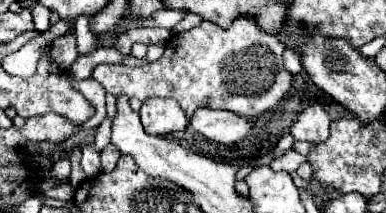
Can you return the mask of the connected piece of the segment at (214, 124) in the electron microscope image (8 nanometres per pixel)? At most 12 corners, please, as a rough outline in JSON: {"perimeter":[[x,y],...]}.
{"perimeter":[[199,108],[189,126],[213,142],[243,140],[251,122],[227,110]]}

